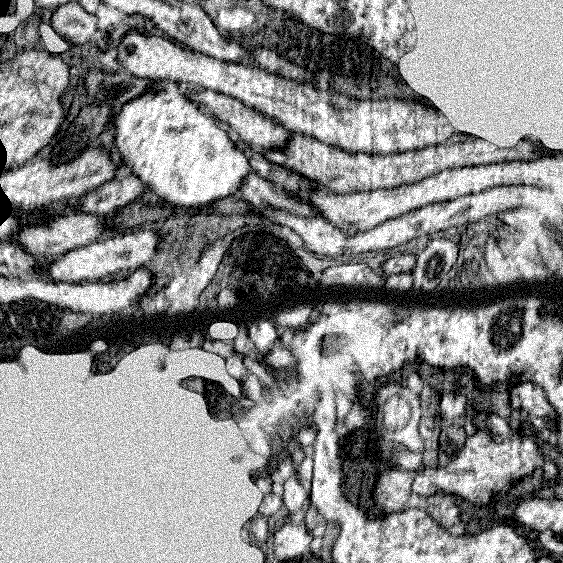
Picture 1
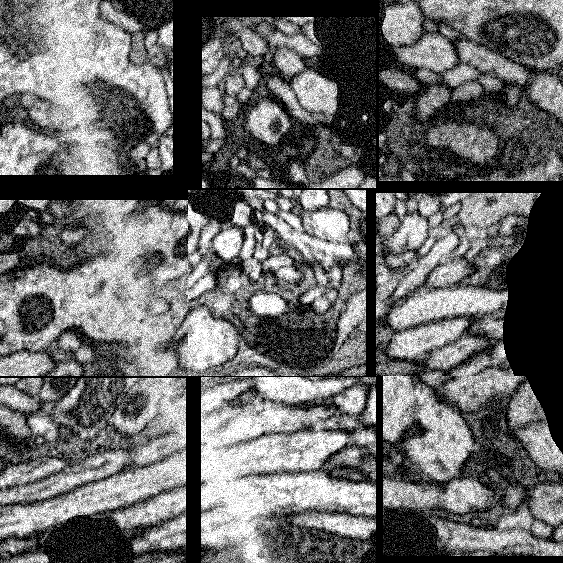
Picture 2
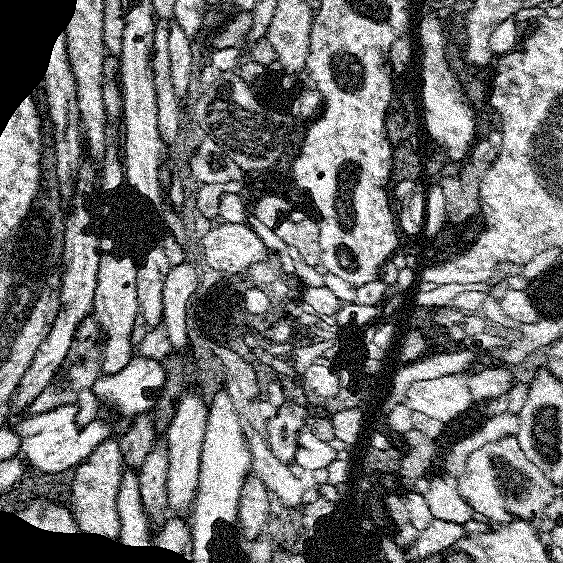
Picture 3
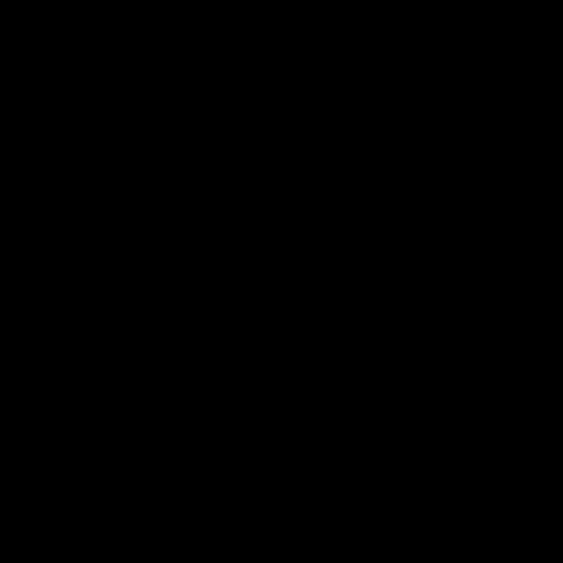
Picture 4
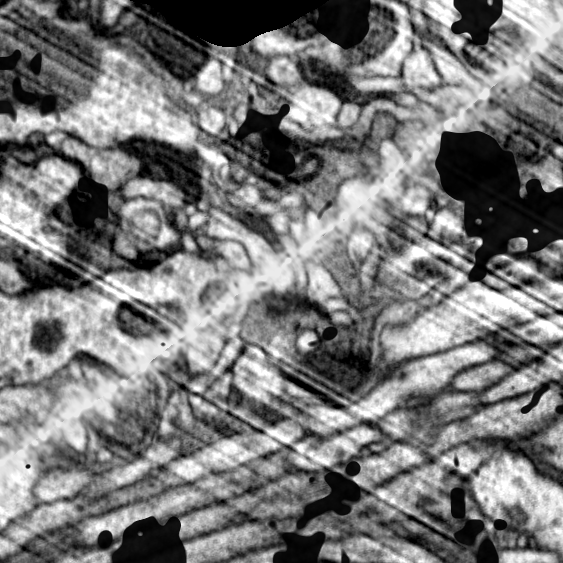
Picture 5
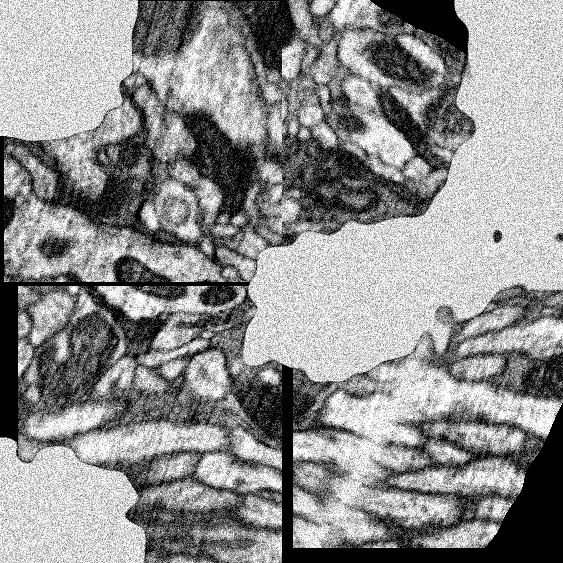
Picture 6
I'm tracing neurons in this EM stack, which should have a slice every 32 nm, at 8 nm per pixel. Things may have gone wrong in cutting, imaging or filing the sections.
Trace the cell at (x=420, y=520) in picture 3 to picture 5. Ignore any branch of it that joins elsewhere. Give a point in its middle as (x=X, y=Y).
(x=444, y=98)

